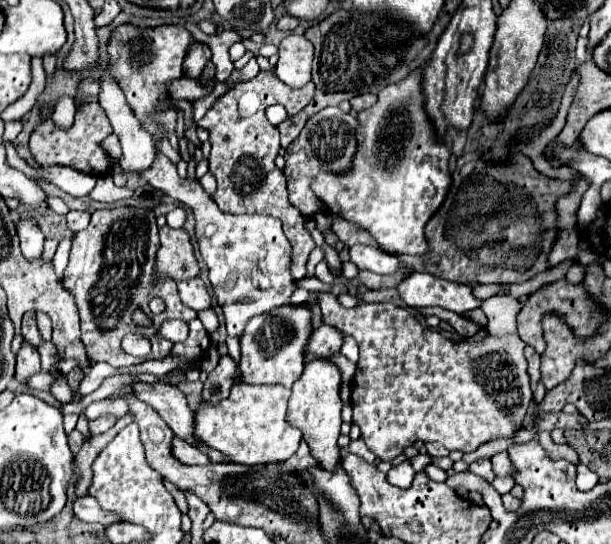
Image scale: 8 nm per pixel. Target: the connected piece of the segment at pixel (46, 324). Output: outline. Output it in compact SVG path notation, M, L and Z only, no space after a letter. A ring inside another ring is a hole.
M38 311L38 313L36 313L36 321L38 321L38 329L40 329L40 333L42 333L42 339L44 339L44 341L50 341L50 337L52 337L52 323L50 323L50 319L46 317L46 313Z

